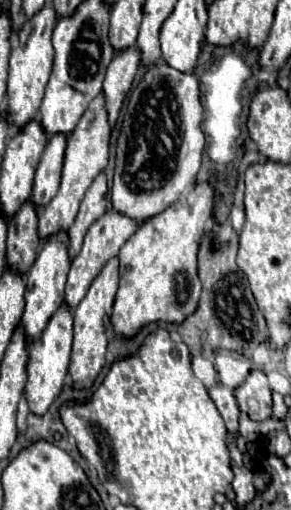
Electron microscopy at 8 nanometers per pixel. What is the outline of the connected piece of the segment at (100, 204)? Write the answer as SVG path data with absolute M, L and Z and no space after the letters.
M99 173L81 201L75 223L69 227L69 239L71 239L69 253L71 253L71 257L75 257L77 249L81 249L81 241L83 241L89 225L107 211L107 197L105 195L107 195L107 177L105 177L105 173Z

